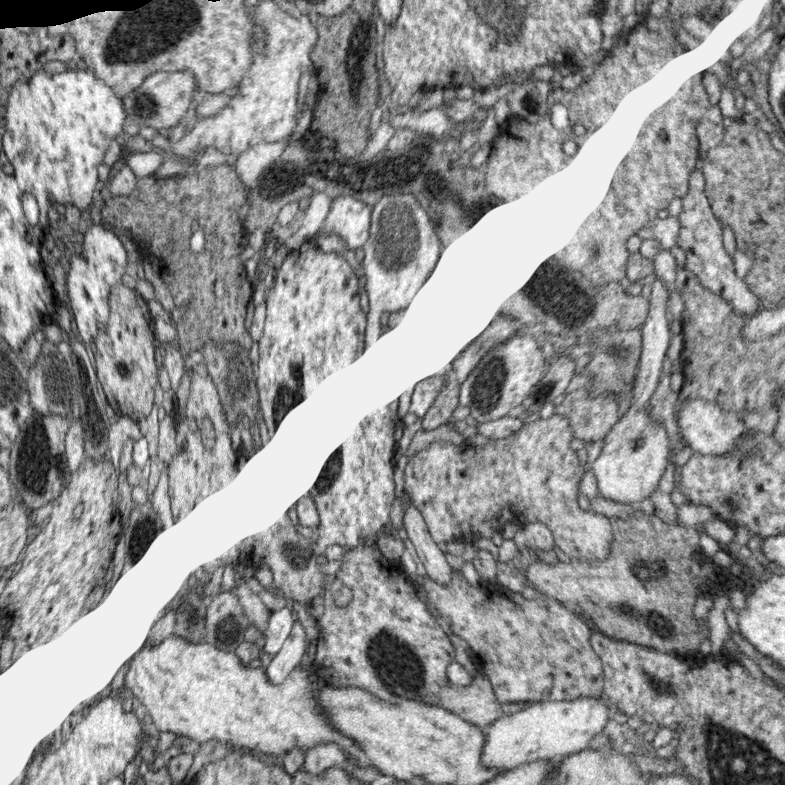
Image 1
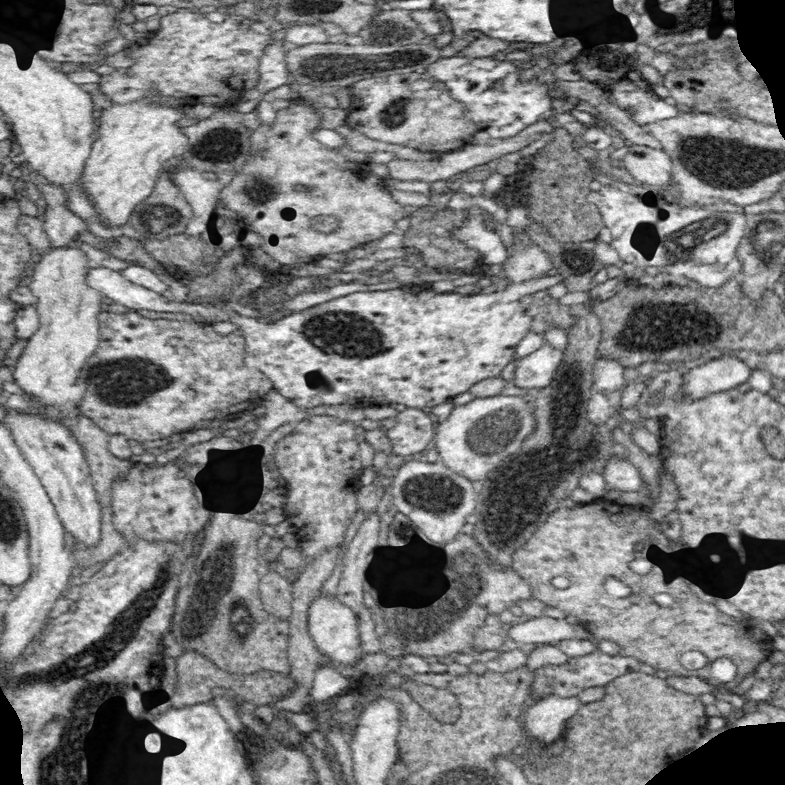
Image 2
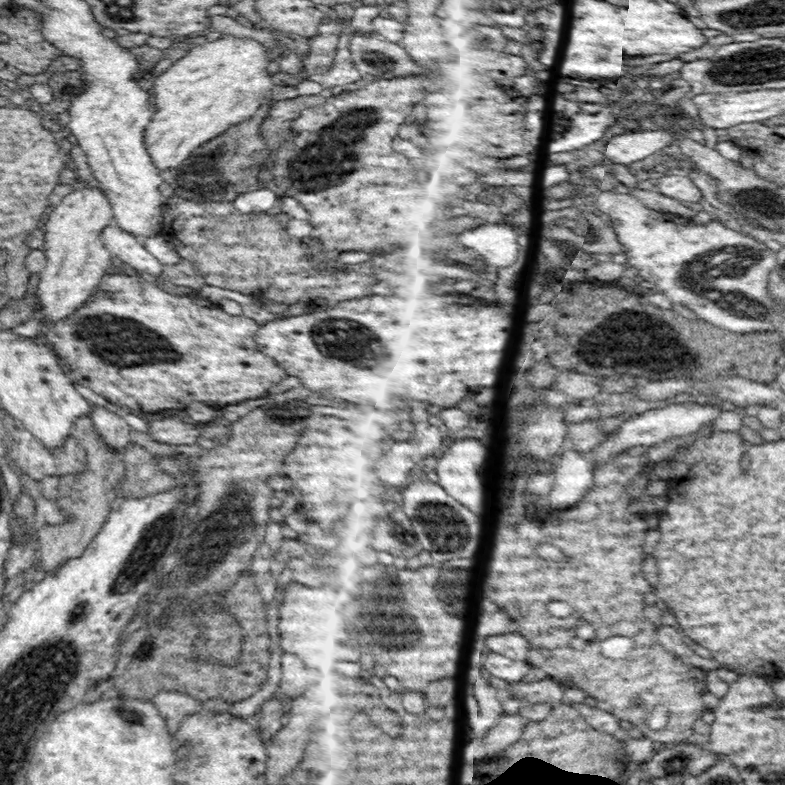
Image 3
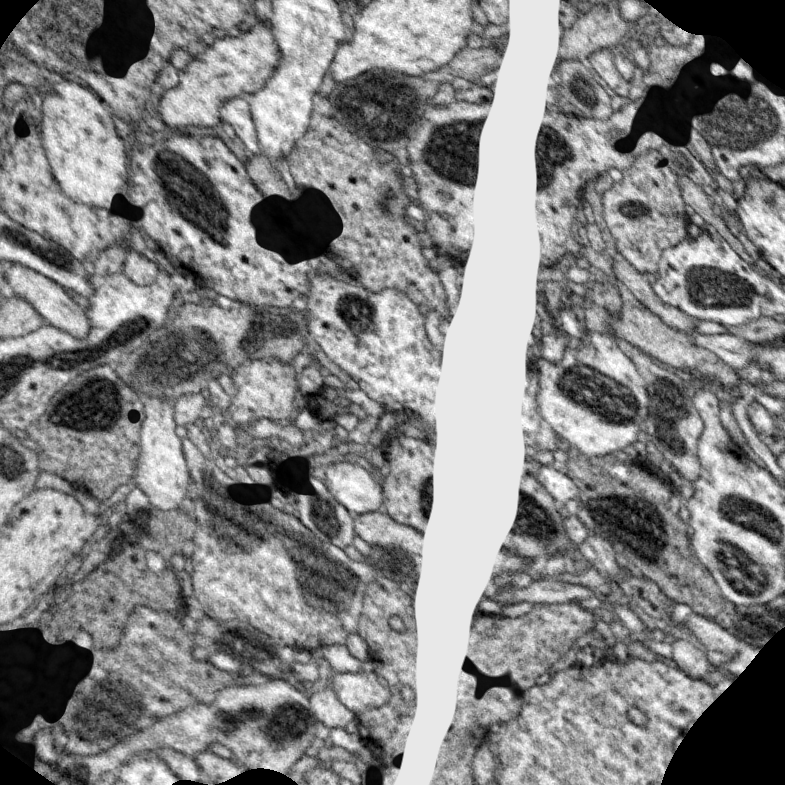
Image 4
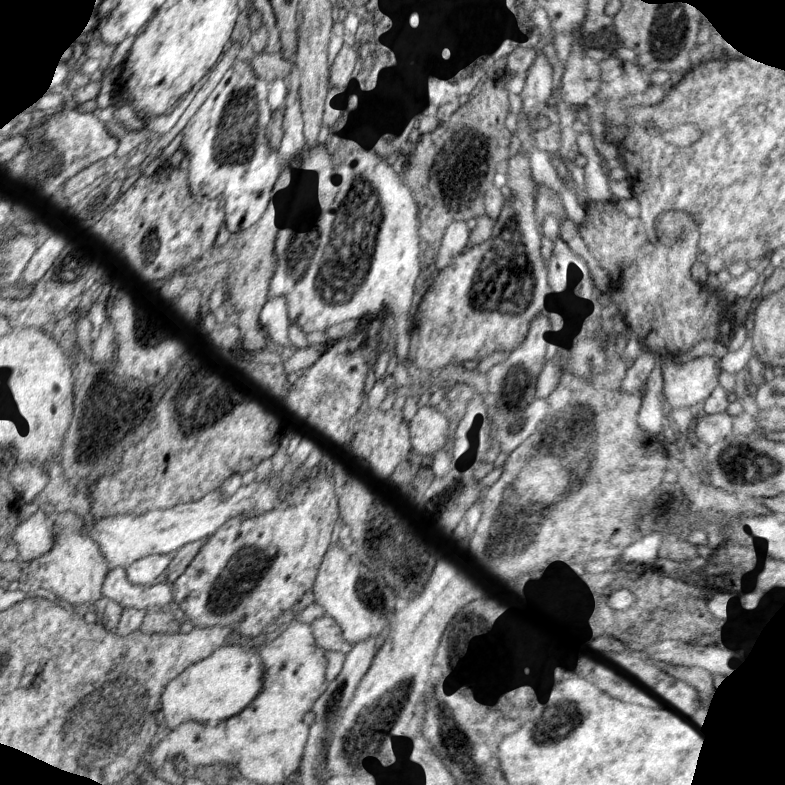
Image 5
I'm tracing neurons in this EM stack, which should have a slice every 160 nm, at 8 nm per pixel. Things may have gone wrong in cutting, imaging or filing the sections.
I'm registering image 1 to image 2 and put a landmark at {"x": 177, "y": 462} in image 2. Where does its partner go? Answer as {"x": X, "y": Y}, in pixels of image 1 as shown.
{"x": 474, "y": 627}

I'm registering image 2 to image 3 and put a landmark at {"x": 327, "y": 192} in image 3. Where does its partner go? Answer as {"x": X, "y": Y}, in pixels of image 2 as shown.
{"x": 279, "y": 202}

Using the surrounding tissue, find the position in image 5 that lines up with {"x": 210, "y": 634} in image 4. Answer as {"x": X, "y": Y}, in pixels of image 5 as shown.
{"x": 664, "y": 530}

